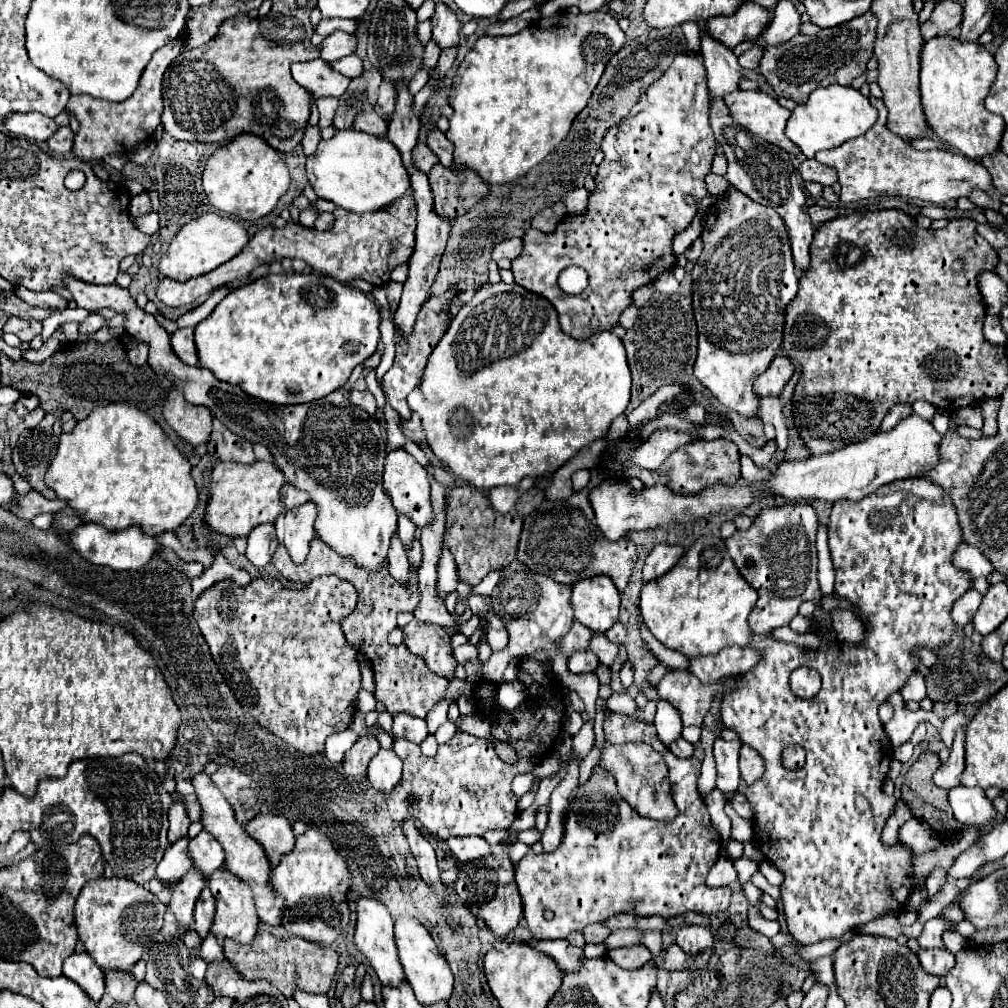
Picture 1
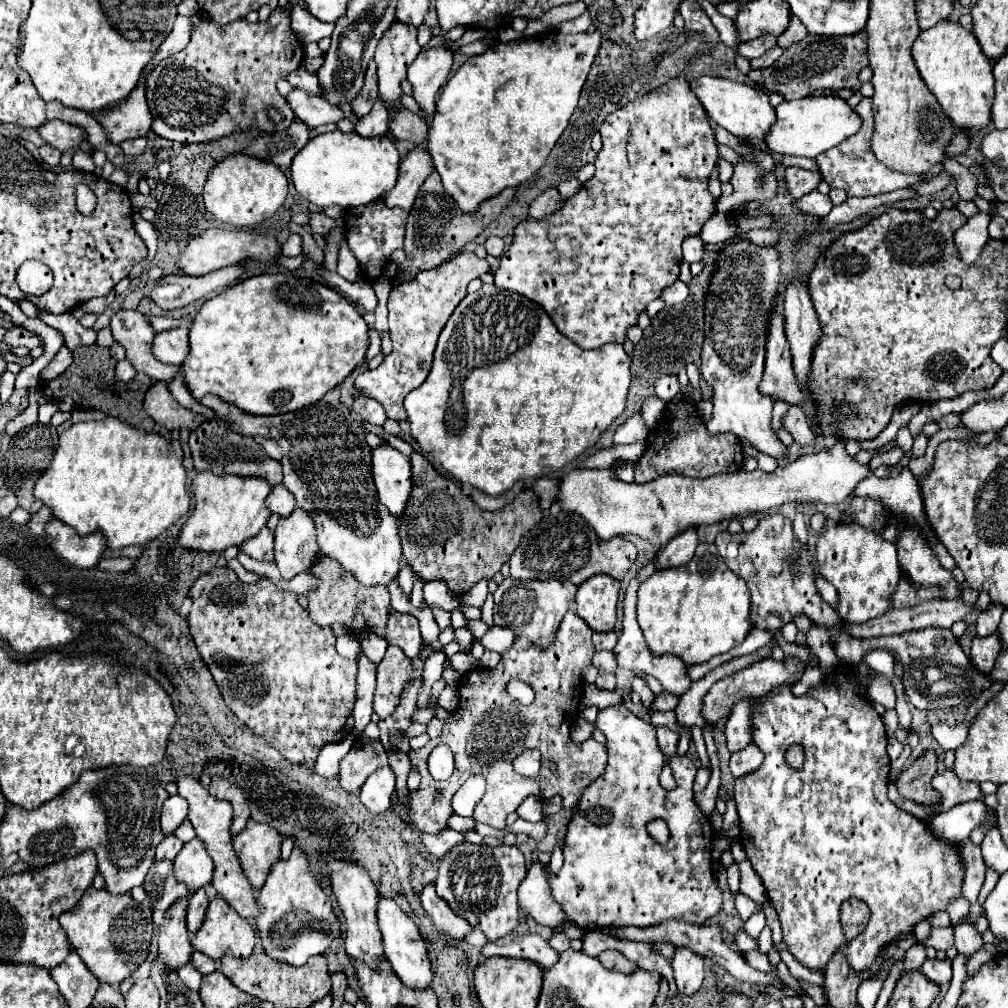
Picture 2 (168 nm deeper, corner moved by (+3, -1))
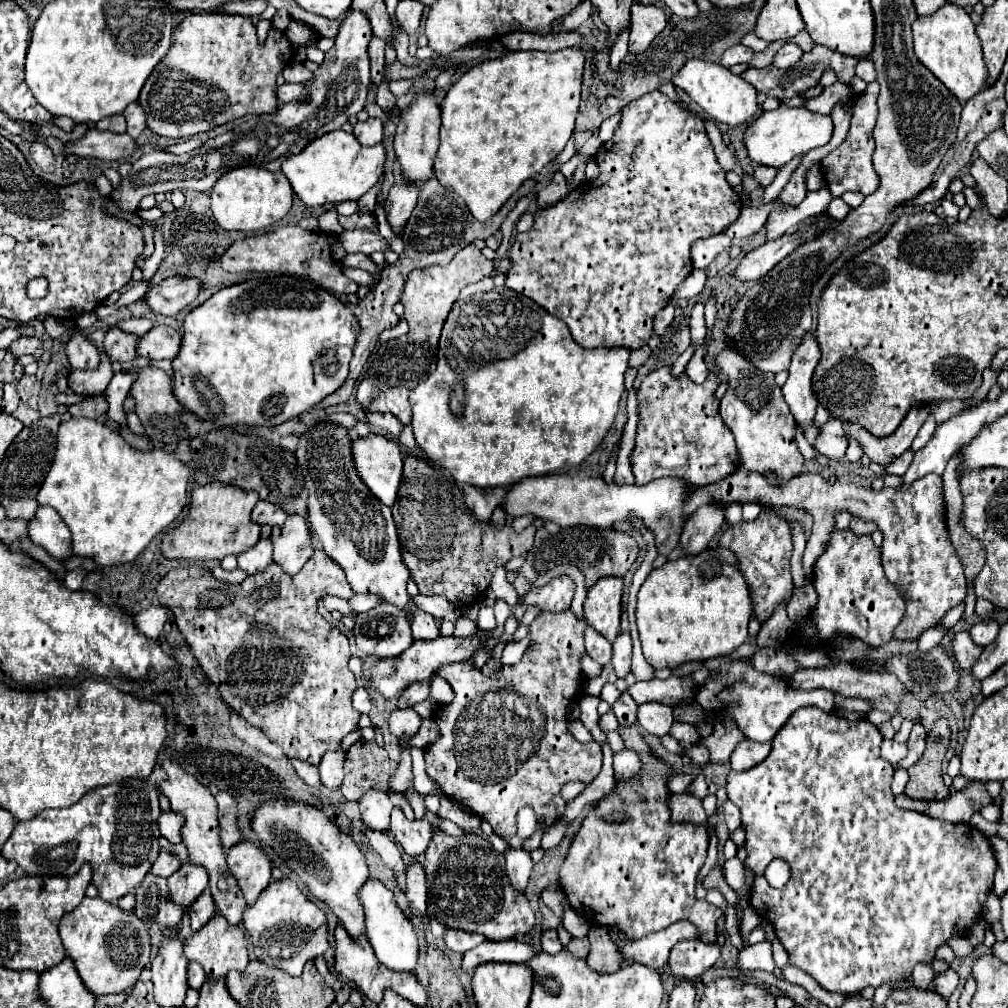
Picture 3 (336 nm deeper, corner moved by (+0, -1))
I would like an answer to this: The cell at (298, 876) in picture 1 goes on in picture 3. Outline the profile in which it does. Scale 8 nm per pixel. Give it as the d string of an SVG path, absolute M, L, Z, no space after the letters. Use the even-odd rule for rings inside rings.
M293 880L269 884L261 892L255 906L243 912L243 926L257 960L281 968L291 976L299 976L309 960L321 956L329 948L325 912L307 900Z

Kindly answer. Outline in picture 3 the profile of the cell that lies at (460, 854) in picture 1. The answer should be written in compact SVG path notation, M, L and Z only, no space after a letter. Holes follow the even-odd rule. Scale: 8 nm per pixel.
M395 808L391 814L389 832L409 856L425 854L425 848L431 842L431 824L427 820L409 822L401 812L401 808Z

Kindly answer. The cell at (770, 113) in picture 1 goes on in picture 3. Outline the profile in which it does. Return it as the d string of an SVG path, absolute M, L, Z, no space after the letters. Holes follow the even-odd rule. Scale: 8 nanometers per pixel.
M691 58L683 64L683 68L677 74L673 74L671 82L683 92L687 92L689 98L697 106L701 106L703 112L709 114L715 122L739 126L739 124L749 124L757 116L757 90L721 64Z

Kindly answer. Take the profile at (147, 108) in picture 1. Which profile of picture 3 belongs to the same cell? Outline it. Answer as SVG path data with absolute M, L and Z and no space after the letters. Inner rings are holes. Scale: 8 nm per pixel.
M133 102L131 106L127 106L123 116L127 120L127 134L131 134L131 138L137 138L145 128L145 114L139 102Z

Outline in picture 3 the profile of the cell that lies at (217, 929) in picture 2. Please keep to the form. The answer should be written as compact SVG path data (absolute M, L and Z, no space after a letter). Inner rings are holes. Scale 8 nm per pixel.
M219 914L215 918L211 918L211 922L207 922L201 930L193 932L189 940L183 942L183 952L189 962L201 964L207 978L215 978L215 980L225 978L229 970L241 972L249 964L247 934L243 934L243 930L239 926L227 926L227 920Z

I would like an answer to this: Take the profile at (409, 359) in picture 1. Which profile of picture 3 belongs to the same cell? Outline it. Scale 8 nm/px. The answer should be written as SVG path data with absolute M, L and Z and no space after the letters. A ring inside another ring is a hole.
M471 244L465 246L447 266L427 266L413 270L403 288L401 302L405 306L405 320L409 322L409 332L397 340L381 342L373 354L369 368L357 388L357 402L363 412L391 412L403 424L411 422L409 392L423 382L437 366L437 342L443 328L443 322L459 296L461 288L469 282L477 282L491 274L493 260L487 260L481 250Z

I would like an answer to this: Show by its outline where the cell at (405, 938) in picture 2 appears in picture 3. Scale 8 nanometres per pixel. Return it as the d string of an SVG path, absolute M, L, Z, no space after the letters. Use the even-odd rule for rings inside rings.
M367 880L363 888L359 890L359 902L365 910L365 934L379 962L389 966L391 970L413 972L417 966L417 936L415 936L415 930L409 918L395 904L393 892L385 888L379 880Z

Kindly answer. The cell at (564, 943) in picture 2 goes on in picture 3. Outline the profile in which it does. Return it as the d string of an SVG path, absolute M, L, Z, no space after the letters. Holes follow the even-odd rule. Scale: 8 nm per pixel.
M545 930L545 932L541 934L541 948L543 948L545 952L549 952L549 954L557 954L557 952L563 950L563 944L559 942L555 930Z

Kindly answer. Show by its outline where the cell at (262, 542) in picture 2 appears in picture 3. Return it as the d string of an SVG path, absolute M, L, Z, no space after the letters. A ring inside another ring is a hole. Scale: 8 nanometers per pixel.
M259 540L251 550L247 550L247 554L241 554L237 560L239 568L247 574L263 572L271 564L271 542Z

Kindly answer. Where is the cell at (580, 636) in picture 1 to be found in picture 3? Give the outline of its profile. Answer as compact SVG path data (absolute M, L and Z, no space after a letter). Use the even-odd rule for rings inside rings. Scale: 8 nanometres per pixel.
M571 610L559 612L559 614L541 612L539 618L531 624L531 632L529 632L529 638L533 640L533 648L529 648L529 650L525 652L525 656L521 658L521 662L517 662L517 664L513 664L513 666L503 666L503 668L501 668L497 674L493 674L493 676L481 674L481 670L477 670L477 666L473 664L473 660L465 660L465 662L457 662L457 664L447 664L447 666L441 666L441 668L437 670L437 674L451 684L455 696L453 696L453 700L451 700L449 704L439 706L439 708L435 710L435 714L433 714L433 720L437 722L437 728L439 728L439 738L437 738L433 744L429 744L427 750L425 750L425 752L427 752L427 774L429 774L431 780L435 780L435 782L441 786L441 792L443 792L445 796L449 796L451 800L461 802L461 804L465 804L467 808L471 808L479 818L487 820L487 822L493 826L493 830L499 832L499 834L509 834L509 836L517 834L517 820L515 820L515 818L517 818L517 812L519 812L519 808L523 808L523 806L531 806L531 808L535 810L537 830L535 830L535 834L533 834L531 838L527 838L527 840L523 842L523 848L525 848L527 852L537 850L537 848L541 846L543 832L545 832L551 824L555 824L557 820L563 818L563 810L565 810L565 800L561 798L561 788L563 788L563 784L567 784L567 782L571 782L571 780L581 780L581 782L589 784L589 782L593 782L593 780L597 778L597 774L599 774L599 770L601 770L601 746L599 746L597 742L581 744L581 742L575 740L575 738L571 736L571 732L567 730L567 706L569 706L571 702L577 702L577 698L579 698L579 696L577 696L579 684L581 684L581 664L579 664L579 660L581 660L581 654L585 652L585 646L583 646L583 630L585 630L585 626L587 626L587 622L575 618L575 614L573 614Z

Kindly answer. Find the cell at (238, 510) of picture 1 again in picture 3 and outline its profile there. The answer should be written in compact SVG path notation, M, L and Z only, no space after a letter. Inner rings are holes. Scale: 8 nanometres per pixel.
M197 486L191 492L191 504L187 518L171 532L163 536L161 554L167 560L223 560L233 554L249 550L259 542L261 526L251 522L251 510L257 504L257 494L247 494L243 490L235 490L235 486Z

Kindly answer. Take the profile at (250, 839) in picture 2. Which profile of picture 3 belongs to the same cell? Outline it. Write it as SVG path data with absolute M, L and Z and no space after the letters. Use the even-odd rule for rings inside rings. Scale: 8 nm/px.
M239 842L227 850L227 866L237 880L247 906L253 906L271 880L269 858L253 842Z

